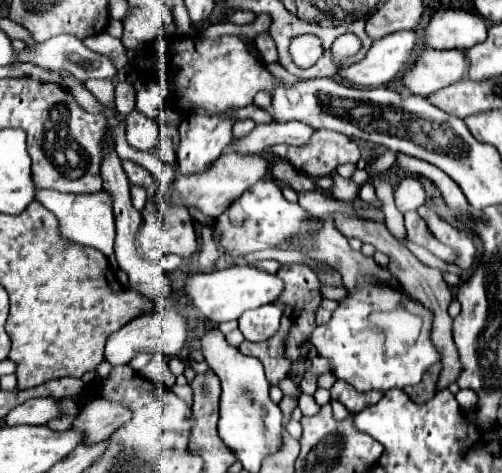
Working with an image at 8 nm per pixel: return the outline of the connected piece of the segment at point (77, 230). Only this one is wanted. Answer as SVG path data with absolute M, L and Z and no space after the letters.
M40 189L36 191L34 197L38 203L42 203L46 209L50 209L58 221L60 221L60 231L66 239L90 247L98 247L104 255L114 255L114 237L116 237L116 227L114 227L114 211L110 203L110 193L108 191L98 191L94 195L72 195L72 193L60 193L60 191L50 191L50 189Z

